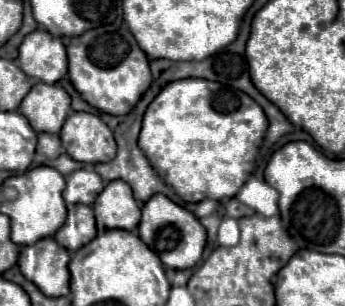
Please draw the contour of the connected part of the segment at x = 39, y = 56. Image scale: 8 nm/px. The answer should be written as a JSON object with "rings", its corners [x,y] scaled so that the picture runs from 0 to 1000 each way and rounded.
{"rings":[[[104,95],[70,121],[52,206],[81,252],[139,278],[168,271],[197,232],[197,193],[180,127],[151,121],[122,95]]]}

